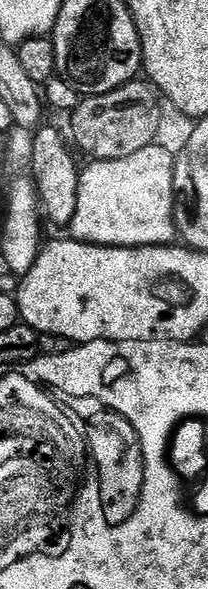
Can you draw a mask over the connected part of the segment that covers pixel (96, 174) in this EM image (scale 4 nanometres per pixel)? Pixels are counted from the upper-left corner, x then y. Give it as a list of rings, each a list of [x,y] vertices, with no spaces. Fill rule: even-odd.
[[[154,144],[144,147],[141,151],[136,151],[133,155],[125,156],[124,159],[93,160],[90,166],[79,172],[76,191],[77,205],[68,226],[71,238],[88,242],[91,245],[124,246],[126,248],[167,244],[174,235],[172,203],[168,198],[161,197],[160,189],[156,186],[156,175],[171,176],[174,163],[174,156]]]

